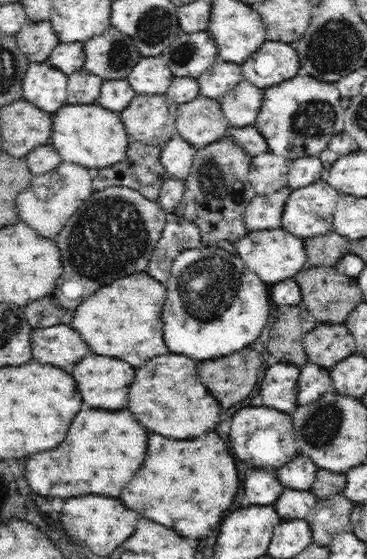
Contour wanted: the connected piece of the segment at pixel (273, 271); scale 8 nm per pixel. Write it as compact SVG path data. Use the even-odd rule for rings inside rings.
M282 228L248 231L247 236L237 240L234 246L247 267L257 273L257 276L267 284L293 278L306 265L307 255L303 238Z

